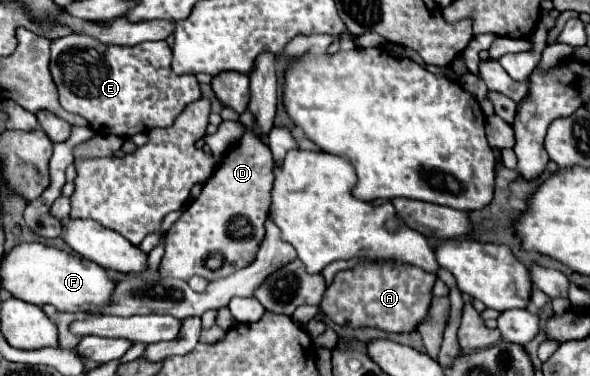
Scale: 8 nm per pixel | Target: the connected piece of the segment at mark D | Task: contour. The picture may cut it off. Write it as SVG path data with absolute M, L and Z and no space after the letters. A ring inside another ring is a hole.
M248 130L238 144L226 152L218 170L206 180L202 194L188 204L186 212L166 232L160 274L164 278L180 280L188 280L192 276L218 280L252 264L264 238L264 222L268 218L274 180L272 170L274 162L270 148ZM214 252L224 254L224 264L218 270L210 270L206 266L208 256Z

